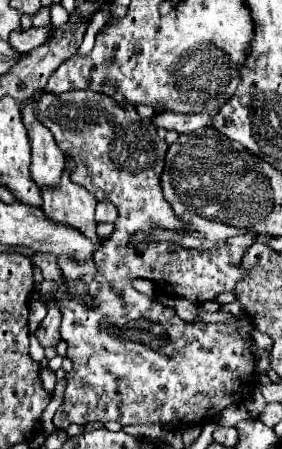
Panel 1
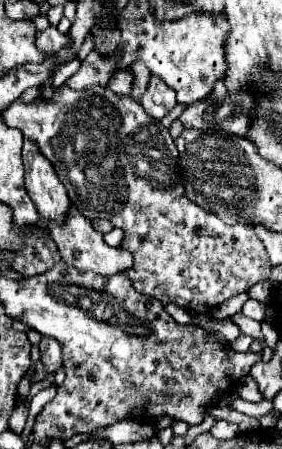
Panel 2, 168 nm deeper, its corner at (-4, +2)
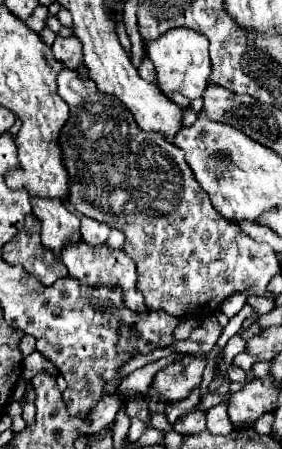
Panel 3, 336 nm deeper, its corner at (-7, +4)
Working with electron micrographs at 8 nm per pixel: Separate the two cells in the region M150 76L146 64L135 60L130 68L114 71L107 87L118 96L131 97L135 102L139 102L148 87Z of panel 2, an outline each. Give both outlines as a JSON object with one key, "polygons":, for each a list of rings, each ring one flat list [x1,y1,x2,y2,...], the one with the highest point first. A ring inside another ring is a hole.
{"polygons":[[[135,60,135,62,132,62,131,69,135,77,131,99,135,102,139,102,140,99,142,99,142,95,146,91,146,88,148,87,151,73,146,64,144,64,144,62,141,62,140,60]],[[131,67,124,68,123,70,121,69,112,73,112,79,108,82,107,87,118,96,131,97,134,82,135,77]]]}

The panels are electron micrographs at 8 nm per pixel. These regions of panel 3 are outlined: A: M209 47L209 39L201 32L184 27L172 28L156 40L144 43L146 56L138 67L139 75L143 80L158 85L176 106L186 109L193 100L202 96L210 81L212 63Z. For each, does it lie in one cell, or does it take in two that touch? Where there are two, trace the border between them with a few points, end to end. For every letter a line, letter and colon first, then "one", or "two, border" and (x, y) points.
A: two, border (146, 54), (156, 72), (158, 84)

